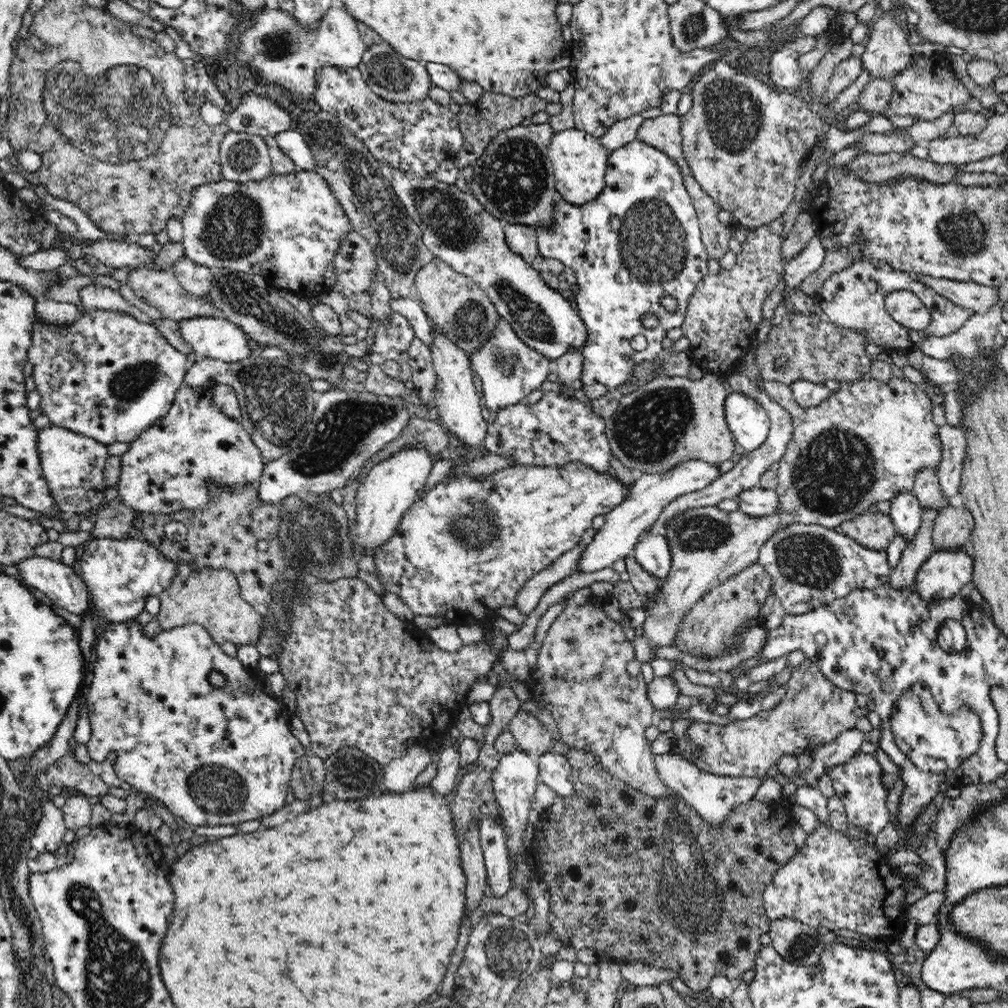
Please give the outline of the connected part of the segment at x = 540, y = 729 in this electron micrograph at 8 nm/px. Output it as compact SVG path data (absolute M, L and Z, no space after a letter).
M519 710L512 718L508 729L514 735L516 746L520 750L531 754L536 759L548 753L553 739L548 734L548 728L534 714Z

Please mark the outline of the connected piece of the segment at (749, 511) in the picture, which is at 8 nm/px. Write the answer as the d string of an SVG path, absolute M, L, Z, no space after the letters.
M760 486L740 492L738 510L750 516L770 516L778 510L778 493L775 490L766 490Z

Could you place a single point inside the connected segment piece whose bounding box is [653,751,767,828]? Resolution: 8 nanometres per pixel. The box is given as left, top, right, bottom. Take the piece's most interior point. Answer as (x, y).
(714, 797)

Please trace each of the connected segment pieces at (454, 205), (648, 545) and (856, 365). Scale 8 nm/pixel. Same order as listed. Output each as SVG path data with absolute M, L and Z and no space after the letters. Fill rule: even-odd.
M380 162L380 170L390 181L394 193L406 208L409 216L419 224L424 245L428 247L432 255L446 262L459 274L474 279L474 282L490 297L498 314L510 323L524 345L531 346L553 364L570 348L582 351L589 331L582 317L578 315L578 311L557 292L557 289L550 288L544 282L541 275L531 266L530 260L524 260L518 254L512 253L506 243L503 230L505 224L488 213L472 193L462 192L455 184L446 184L434 176L411 176L384 162Z
M647 532L636 544L632 555L648 574L656 578L665 578L669 573L672 557L664 535Z
M789 309L782 323L772 328L768 338L758 345L756 366L762 380L776 380L788 385L800 380L822 385L826 380L854 382L870 370L871 362L865 349L867 343L862 333L840 327L830 320L826 322L816 313L805 315Z

